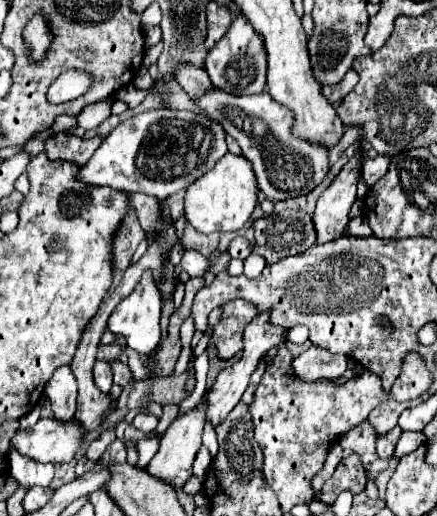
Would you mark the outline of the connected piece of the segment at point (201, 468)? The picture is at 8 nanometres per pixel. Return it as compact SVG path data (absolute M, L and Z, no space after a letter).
M201 446L193 463L193 474L203 482L212 460L208 449Z

